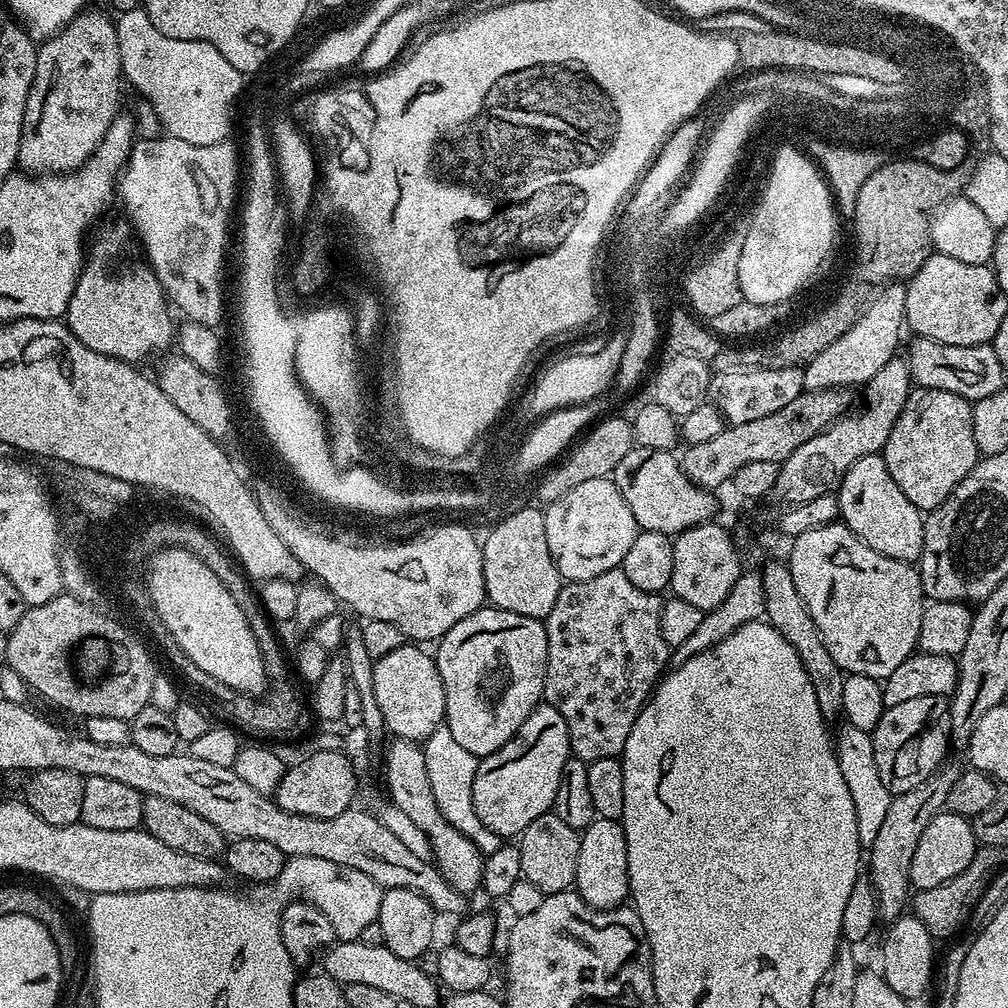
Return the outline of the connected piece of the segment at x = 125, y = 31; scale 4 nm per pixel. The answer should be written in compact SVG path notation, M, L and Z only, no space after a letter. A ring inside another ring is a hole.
M142 7L126 10L119 13L114 20L118 34L118 54L120 55L120 71L123 79L128 80L148 99L154 115L160 119L160 124L165 133L174 138L182 138L182 142L200 140L200 124L210 124L208 116L214 114L214 92L220 94L242 94L245 77L212 44L201 40L183 40L182 38L166 38Z

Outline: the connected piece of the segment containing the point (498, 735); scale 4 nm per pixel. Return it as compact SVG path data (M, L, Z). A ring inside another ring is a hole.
M485 606L474 614L462 618L435 645L434 659L438 674L442 674L442 686L446 690L444 719L450 734L478 758L498 750L530 718L544 695L544 671L546 670L546 630L544 620L535 620L510 610Z

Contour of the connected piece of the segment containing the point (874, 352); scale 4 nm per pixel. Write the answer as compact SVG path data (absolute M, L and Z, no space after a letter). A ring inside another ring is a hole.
M892 282L883 289L885 290L881 296L876 296L868 304L868 309L861 311L853 322L852 328L846 330L846 334L842 334L842 338L838 338L834 342L830 342L830 346L826 346L826 350L822 350L822 354L818 354L815 358L807 361L803 365L804 370L804 387L809 392L817 392L823 388L846 388L855 389L855 384L859 386L867 385L869 380L874 378L874 374L878 374L878 370L882 370L882 366L886 366L886 362L890 362L897 355L896 347L900 344L900 331L905 331L906 321L904 319L904 311L906 310L906 294L904 293L905 285L900 282Z

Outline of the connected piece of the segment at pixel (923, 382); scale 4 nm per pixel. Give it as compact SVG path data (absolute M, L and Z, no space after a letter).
M916 336L913 341L906 353L913 385L946 390L970 402L990 398L990 394L998 394L998 390L1006 386L1006 373L1002 370L1002 362L998 362L998 354L991 344L946 346L925 336Z

